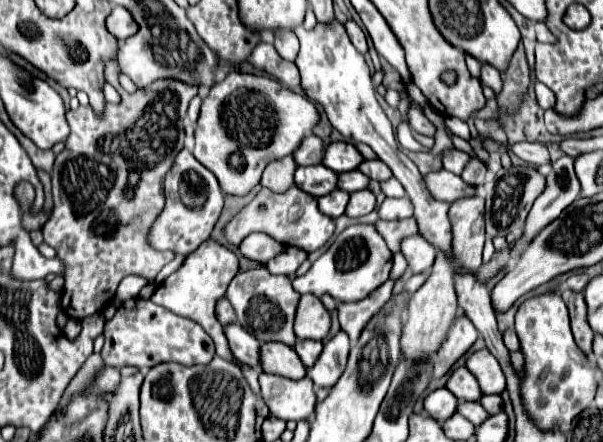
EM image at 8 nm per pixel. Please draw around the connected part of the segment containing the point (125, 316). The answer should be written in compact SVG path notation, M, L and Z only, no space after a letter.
M130 299L122 303L116 315L106 321L104 325L106 343L102 347L102 359L106 367L136 367L136 369L150 369L158 363L174 361L182 365L206 365L214 359L216 349L214 341L206 331L184 317L178 317L164 307L154 305L150 299Z

